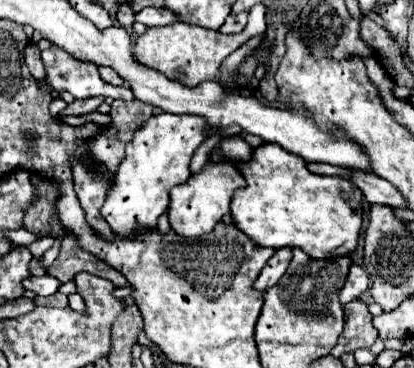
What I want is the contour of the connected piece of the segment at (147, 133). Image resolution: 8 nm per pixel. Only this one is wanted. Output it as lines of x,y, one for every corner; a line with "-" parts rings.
163,112
151,116
135,132
133,140
127,144
127,156
109,186
107,200
101,206
101,216
117,236
135,238
141,232
157,228
157,218
169,204
169,190
191,176
189,160
195,148
215,130
217,128
209,128
201,116
173,116

